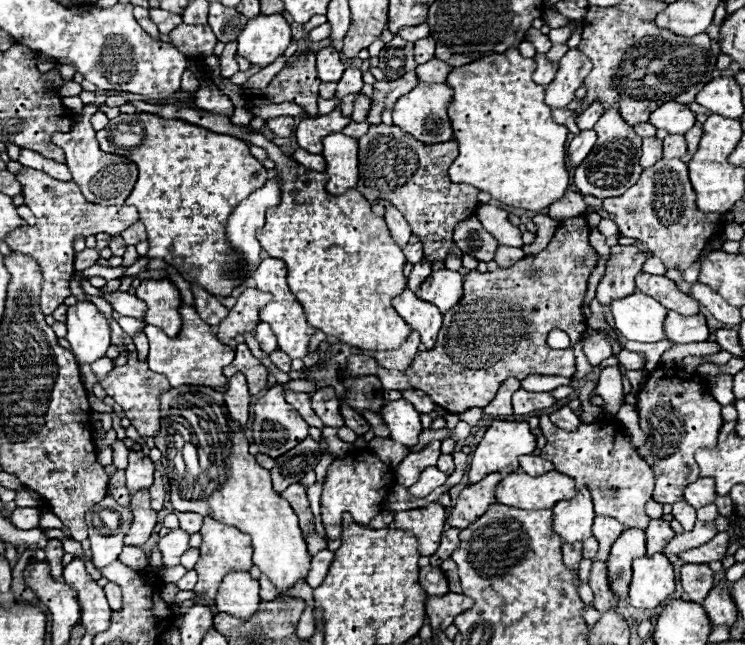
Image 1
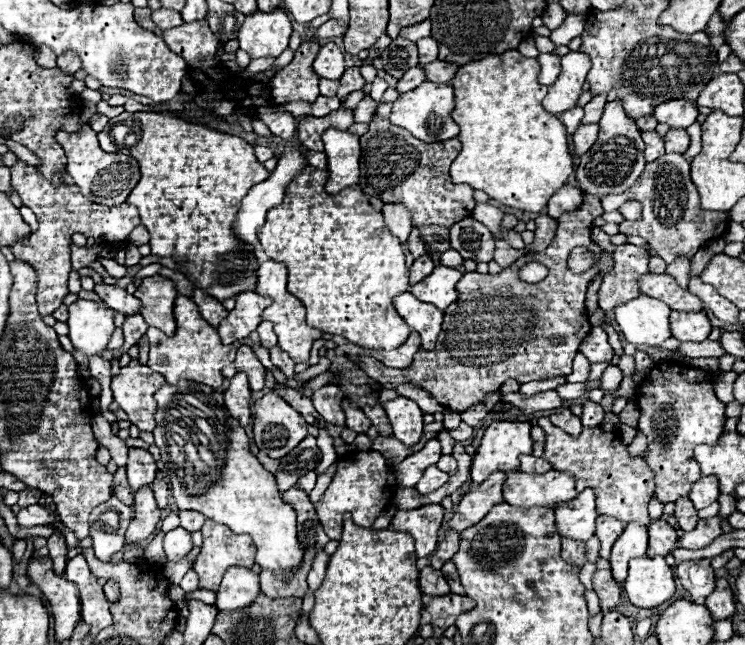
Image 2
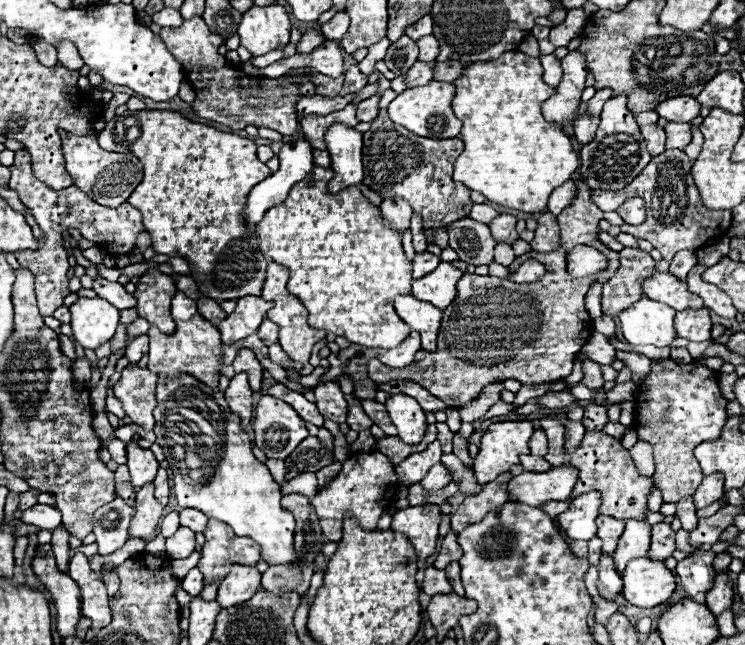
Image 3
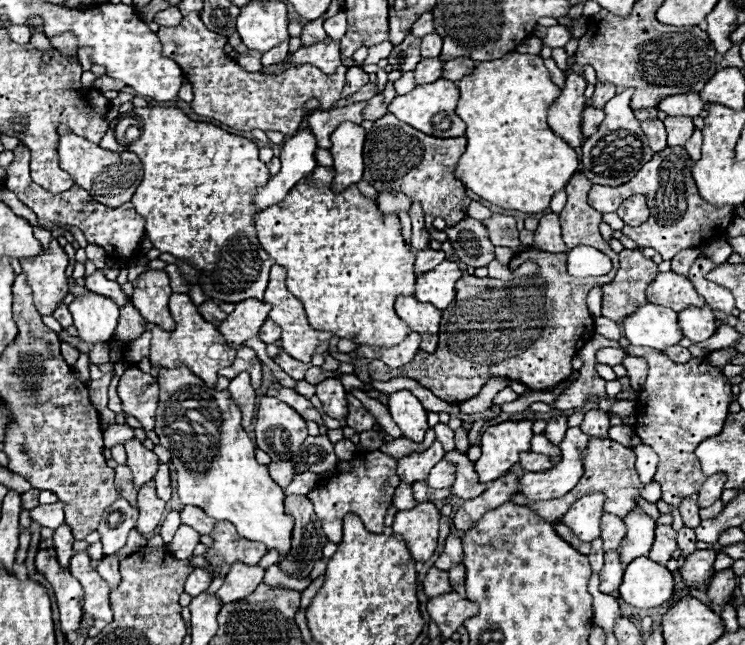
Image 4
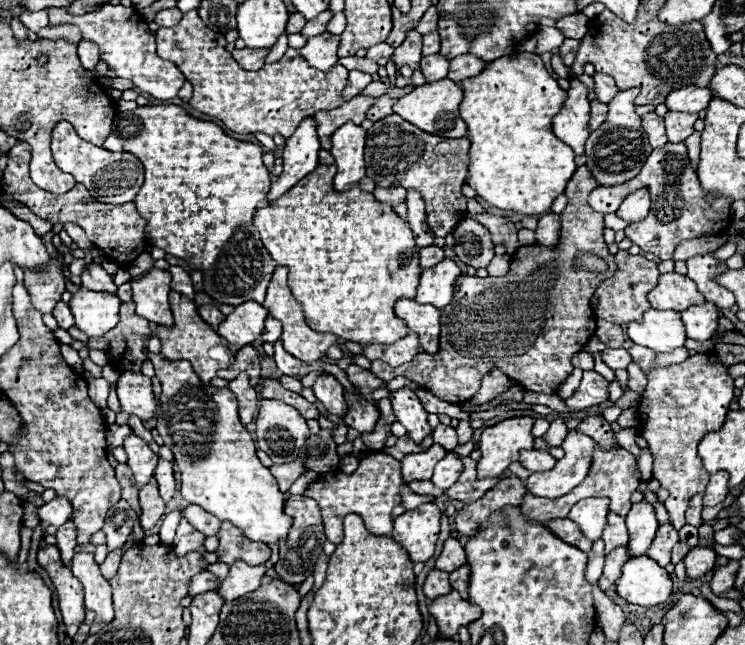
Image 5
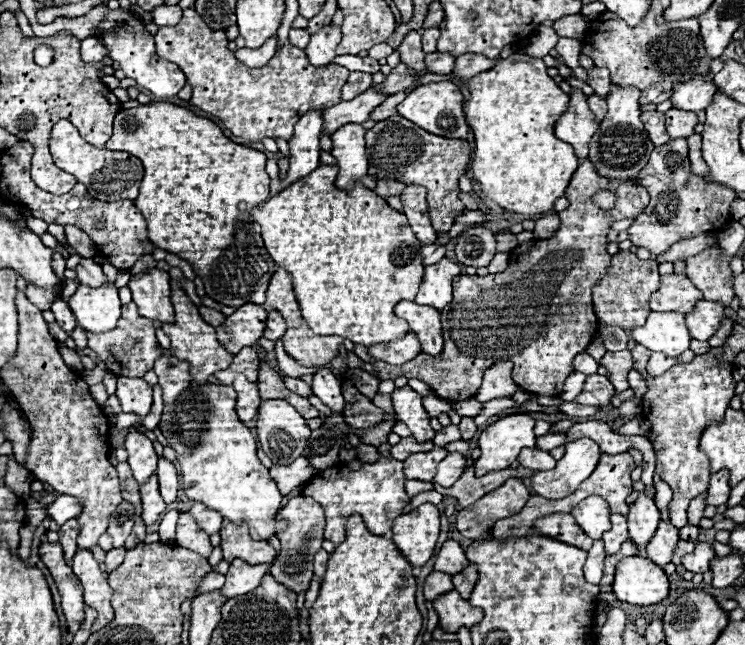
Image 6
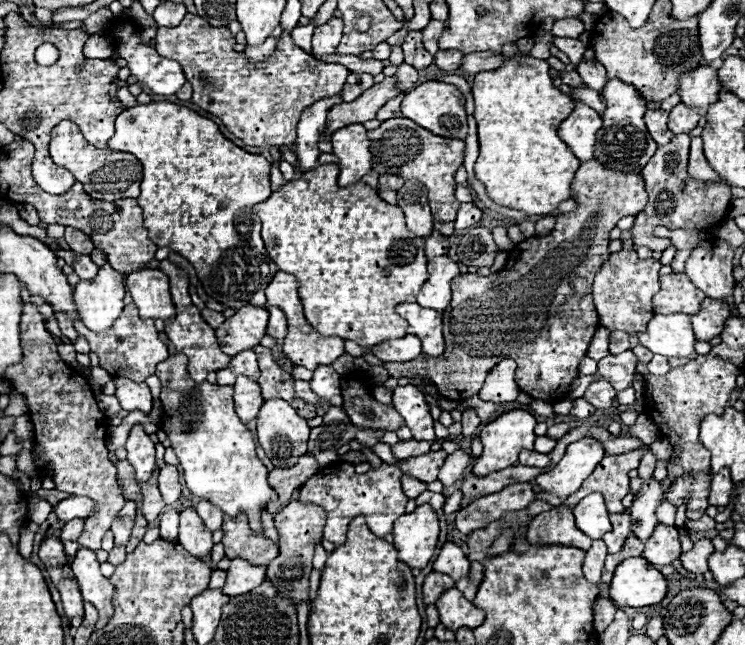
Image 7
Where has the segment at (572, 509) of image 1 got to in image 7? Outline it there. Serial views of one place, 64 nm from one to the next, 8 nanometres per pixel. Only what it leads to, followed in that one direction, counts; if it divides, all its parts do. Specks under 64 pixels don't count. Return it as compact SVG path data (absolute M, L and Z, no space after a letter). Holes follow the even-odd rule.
M592 492L586 498L582 498L582 502L578 502L578 506L574 508L574 516L576 526L592 540L600 540L602 534L612 530L612 524L608 520L610 512L606 510L604 498L598 492Z

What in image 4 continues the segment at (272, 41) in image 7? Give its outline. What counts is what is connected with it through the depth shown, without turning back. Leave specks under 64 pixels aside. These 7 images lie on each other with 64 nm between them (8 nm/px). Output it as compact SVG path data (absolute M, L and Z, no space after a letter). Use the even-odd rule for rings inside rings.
M246 50L244 54L238 54L238 56L236 56L238 64L240 64L244 70L248 70L248 72L260 72L260 70L262 70L260 58L262 58L262 52L258 52L258 50Z

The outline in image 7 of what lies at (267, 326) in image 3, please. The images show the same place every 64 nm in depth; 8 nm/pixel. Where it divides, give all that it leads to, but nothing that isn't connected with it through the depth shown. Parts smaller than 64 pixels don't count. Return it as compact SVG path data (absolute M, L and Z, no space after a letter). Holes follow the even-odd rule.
M268 306L266 308L270 314L270 322L268 322L268 332L274 338L284 338L288 334L288 324L286 324L286 316L282 314L282 310L278 310L278 306Z

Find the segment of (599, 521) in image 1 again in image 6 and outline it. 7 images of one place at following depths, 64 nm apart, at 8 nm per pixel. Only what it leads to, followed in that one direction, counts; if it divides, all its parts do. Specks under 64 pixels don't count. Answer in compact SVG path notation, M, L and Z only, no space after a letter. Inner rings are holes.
M610 514L612 528L604 532L602 540L606 542L606 554L616 554L620 546L628 540L628 526L626 526L626 516L622 514Z

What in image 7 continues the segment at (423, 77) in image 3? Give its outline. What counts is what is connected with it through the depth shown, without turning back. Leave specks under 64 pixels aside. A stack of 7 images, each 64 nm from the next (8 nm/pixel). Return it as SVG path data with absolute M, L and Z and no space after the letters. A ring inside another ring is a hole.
M440 50L434 56L434 62L442 72L456 72L462 66L462 58L464 54L460 50Z

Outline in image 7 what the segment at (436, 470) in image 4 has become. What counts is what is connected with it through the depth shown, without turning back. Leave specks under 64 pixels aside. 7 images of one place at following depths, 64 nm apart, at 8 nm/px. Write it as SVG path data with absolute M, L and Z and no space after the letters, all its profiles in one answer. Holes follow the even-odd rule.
M458 448L454 454L448 454L444 466L440 468L438 480L440 480L444 486L454 484L454 482L460 480L460 478L464 476L464 472L472 466L472 460L474 460L474 458L472 458L466 450Z

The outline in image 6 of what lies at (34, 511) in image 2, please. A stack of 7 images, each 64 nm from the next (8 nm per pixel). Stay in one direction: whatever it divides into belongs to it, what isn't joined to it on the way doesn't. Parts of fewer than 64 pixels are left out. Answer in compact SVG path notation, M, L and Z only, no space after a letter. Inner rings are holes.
M58 496L56 502L52 502L48 506L48 516L52 516L52 520L62 526L70 518L78 518L82 514L82 510L84 510L82 500L70 498L70 496Z

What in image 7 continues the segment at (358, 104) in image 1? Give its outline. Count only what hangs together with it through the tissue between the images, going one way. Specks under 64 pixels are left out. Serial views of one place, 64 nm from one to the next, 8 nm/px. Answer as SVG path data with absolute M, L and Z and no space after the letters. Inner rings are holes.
M398 94L398 96L396 96L396 98L392 98L390 102L386 102L386 106L382 106L382 108L378 110L376 118L378 118L380 122L390 120L390 118L400 118L400 116L402 116L402 112L398 110L398 106L400 106L402 98L404 98L404 94Z

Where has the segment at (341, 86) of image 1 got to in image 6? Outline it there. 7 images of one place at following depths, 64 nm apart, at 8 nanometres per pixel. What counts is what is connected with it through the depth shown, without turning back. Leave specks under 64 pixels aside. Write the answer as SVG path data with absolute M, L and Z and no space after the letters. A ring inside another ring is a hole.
M350 72L346 86L342 88L342 100L352 100L358 94L362 94L364 90L368 90L372 86L372 74L366 72Z

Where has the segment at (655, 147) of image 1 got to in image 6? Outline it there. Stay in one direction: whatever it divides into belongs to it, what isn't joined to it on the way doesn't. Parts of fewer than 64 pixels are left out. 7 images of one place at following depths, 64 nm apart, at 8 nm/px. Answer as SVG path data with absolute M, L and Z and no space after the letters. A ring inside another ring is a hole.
M642 112L642 122L650 134L650 140L656 146L662 146L670 140L670 136L666 134L666 126L664 126L664 114L662 112Z

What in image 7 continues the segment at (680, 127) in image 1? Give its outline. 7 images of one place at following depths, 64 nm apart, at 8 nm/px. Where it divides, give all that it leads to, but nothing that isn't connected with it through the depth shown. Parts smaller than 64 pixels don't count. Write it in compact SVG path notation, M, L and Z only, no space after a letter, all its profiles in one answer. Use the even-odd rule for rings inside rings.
M698 66L698 70L682 74L678 90L686 106L706 108L718 100L722 84L712 66Z

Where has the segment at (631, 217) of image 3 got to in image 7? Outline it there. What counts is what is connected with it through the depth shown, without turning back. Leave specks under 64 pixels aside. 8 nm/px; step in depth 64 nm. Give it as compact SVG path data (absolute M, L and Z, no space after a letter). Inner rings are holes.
M584 162L572 182L572 198L578 202L578 208L570 214L560 214L556 226L548 236L528 238L520 242L508 256L504 270L490 276L478 274L460 274L452 280L452 302L442 312L444 318L444 338L446 352L444 356L420 354L414 362L384 364L392 378L430 378L432 384L444 398L466 400L480 392L486 374L504 358L510 358L518 364L516 384L530 394L532 398L544 402L562 402L570 390L570 384L578 376L578 364L586 356L594 330L600 326L600 318L592 302L592 282L600 266L608 260L608 234L616 222L624 216L638 214L648 202L644 190L642 174L618 174L618 170L606 170L600 162Z

